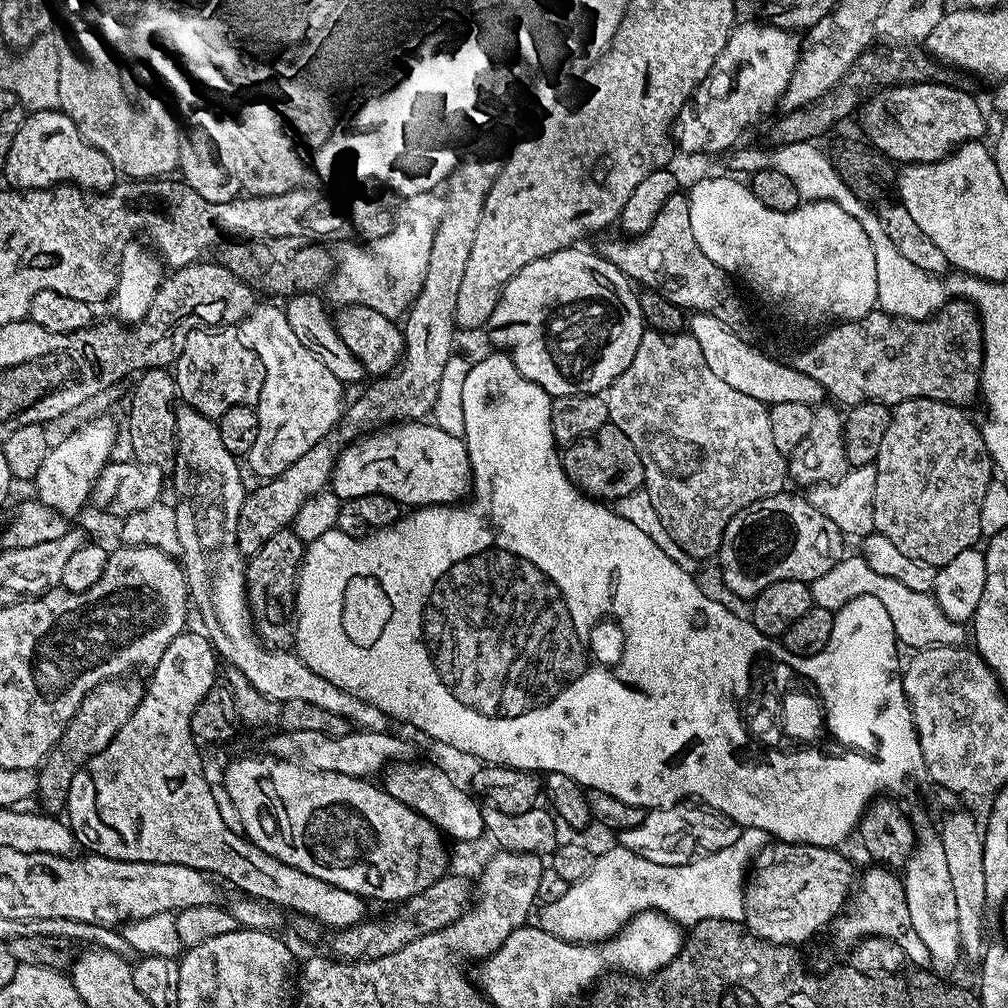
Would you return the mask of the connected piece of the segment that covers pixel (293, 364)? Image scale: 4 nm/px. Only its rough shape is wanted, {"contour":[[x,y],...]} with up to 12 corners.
{"contour":[[257,303],[238,325],[262,362],[256,478],[298,462],[339,422],[341,384]]}

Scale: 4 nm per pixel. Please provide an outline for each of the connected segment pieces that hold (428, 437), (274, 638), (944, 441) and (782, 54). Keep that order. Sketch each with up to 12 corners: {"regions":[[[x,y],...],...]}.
{"regions":[[[394,424],[347,444],[330,492],[413,509],[471,493],[461,437]],[[280,528],[247,561],[248,609],[268,648],[296,642],[305,541]],[[963,407],[891,409],[874,529],[935,566],[977,547],[992,455]],[[732,29],[692,106],[688,154],[733,149],[783,97],[801,39]]]}

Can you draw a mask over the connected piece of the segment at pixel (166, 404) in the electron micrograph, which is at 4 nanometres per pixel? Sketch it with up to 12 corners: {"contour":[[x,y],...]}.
{"contour":[[168,368],[135,377],[128,444],[137,461],[176,467],[178,393]]}

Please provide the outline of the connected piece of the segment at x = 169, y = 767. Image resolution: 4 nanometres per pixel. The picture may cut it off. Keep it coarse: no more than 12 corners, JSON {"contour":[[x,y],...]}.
{"contour":[[179,632],[70,782],[77,845],[190,866],[325,929],[365,897],[222,822],[192,735],[218,653]]}

